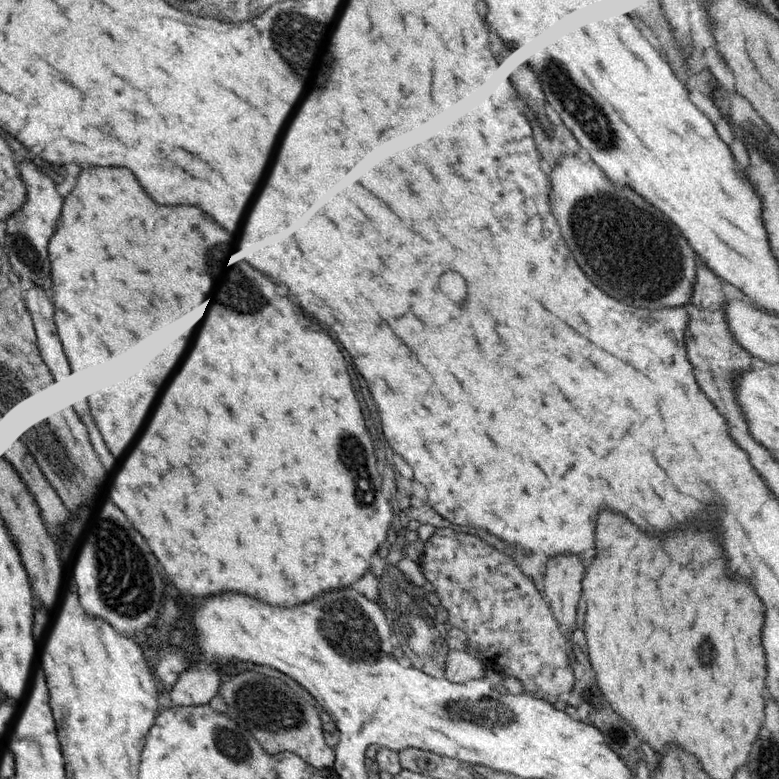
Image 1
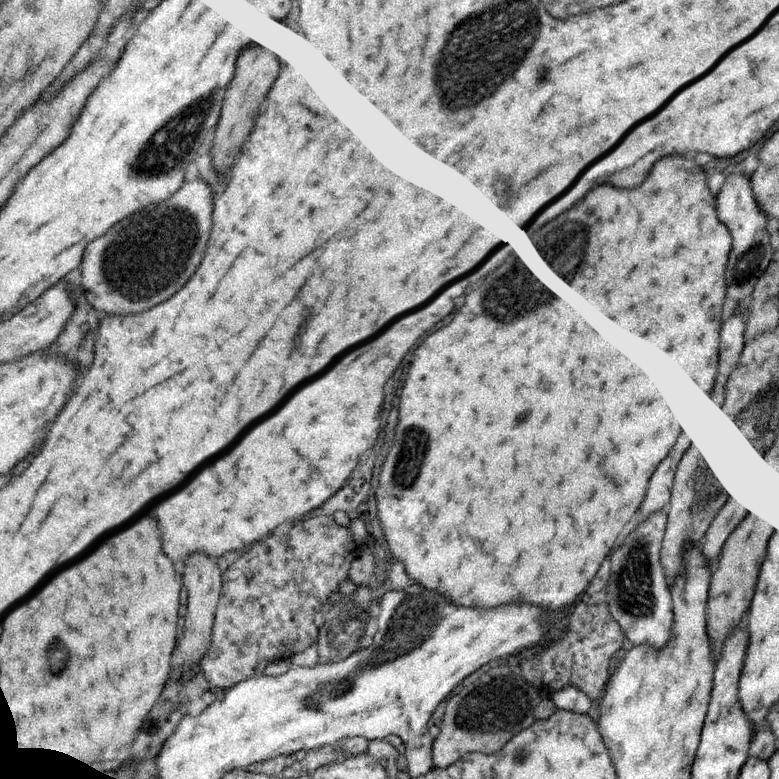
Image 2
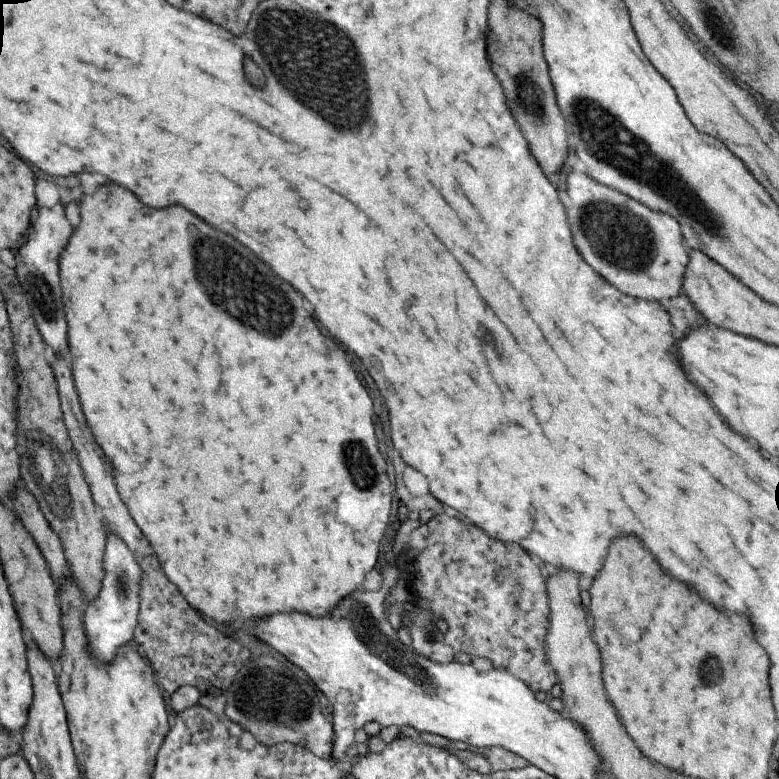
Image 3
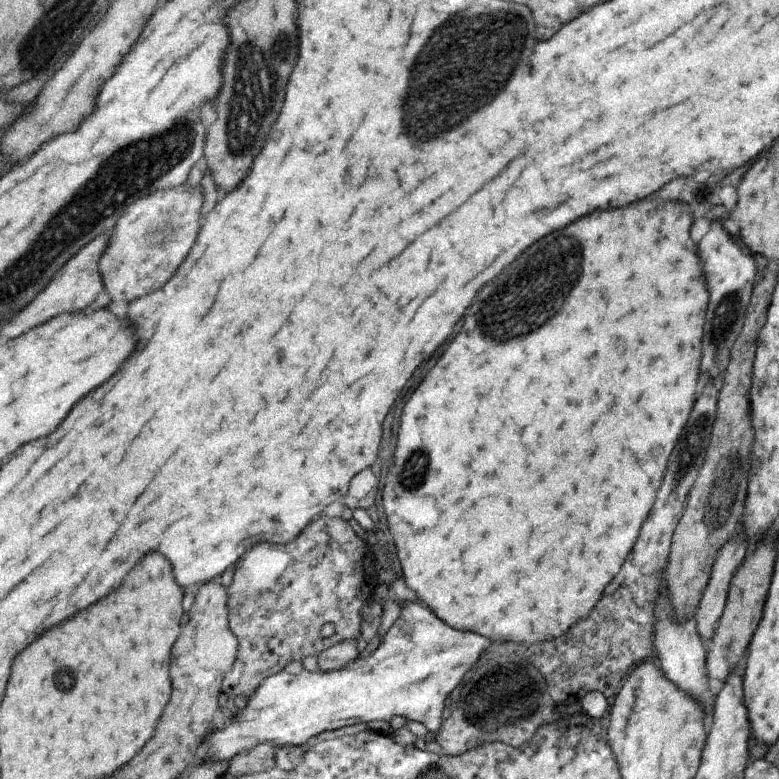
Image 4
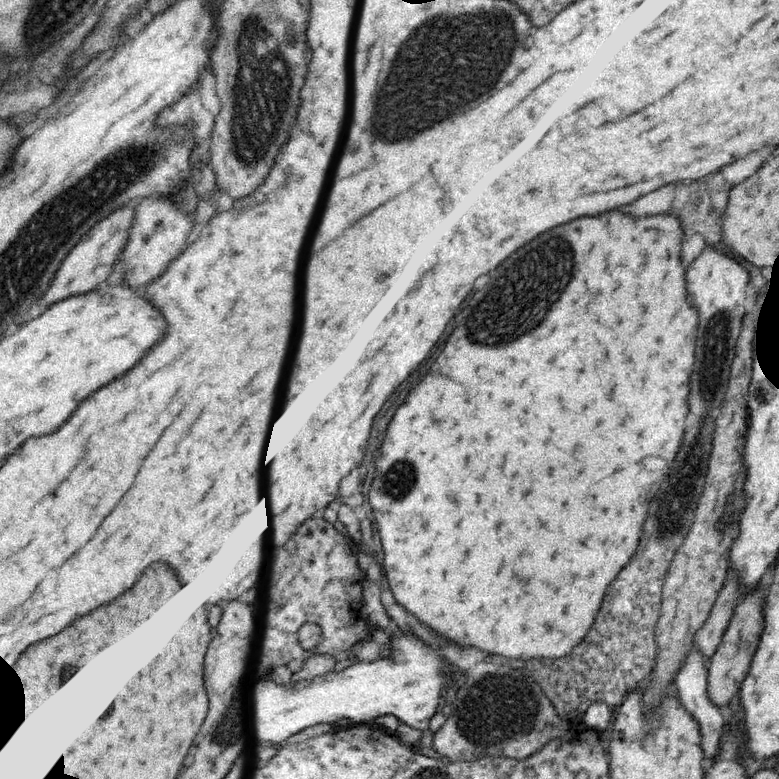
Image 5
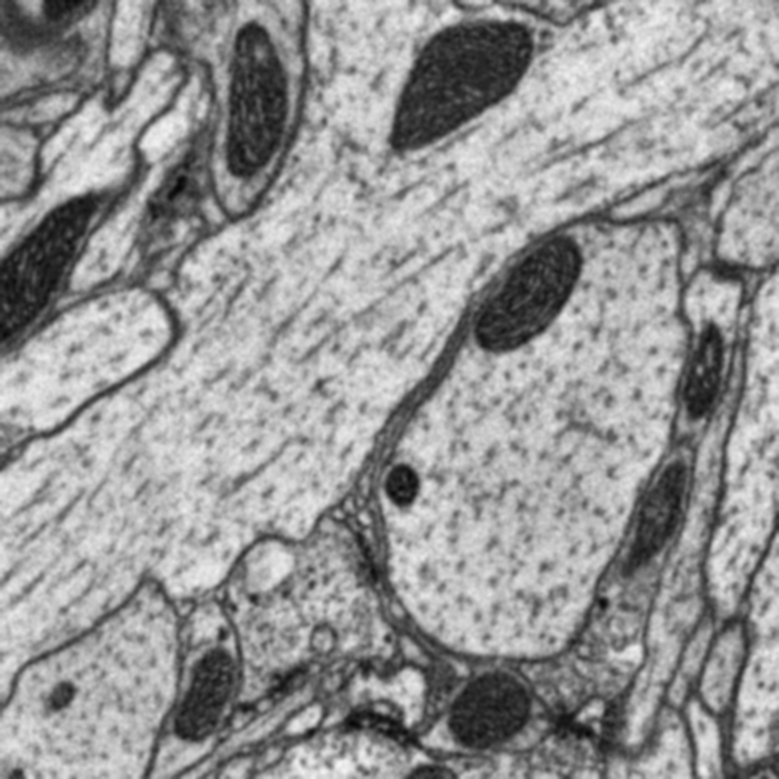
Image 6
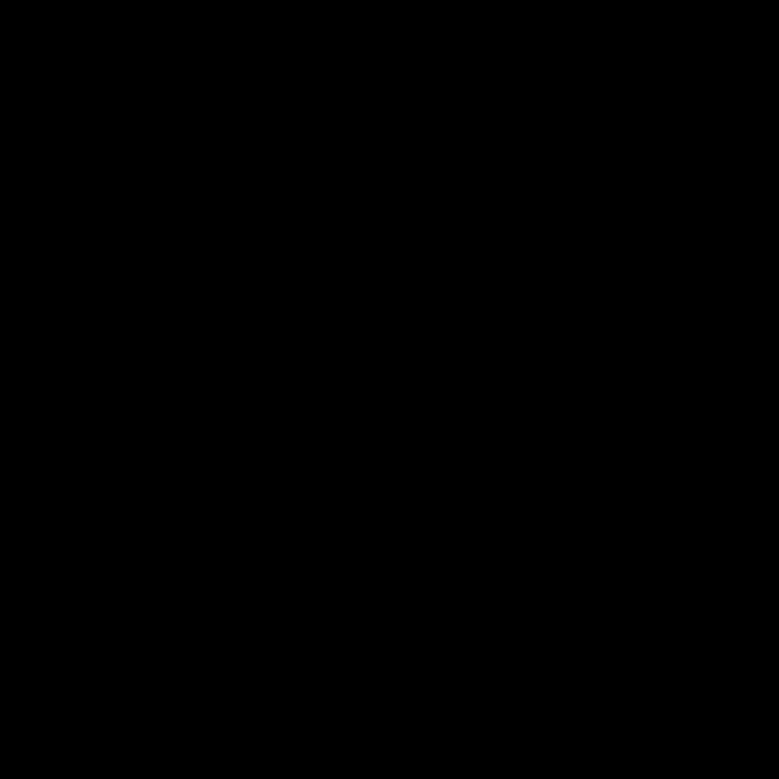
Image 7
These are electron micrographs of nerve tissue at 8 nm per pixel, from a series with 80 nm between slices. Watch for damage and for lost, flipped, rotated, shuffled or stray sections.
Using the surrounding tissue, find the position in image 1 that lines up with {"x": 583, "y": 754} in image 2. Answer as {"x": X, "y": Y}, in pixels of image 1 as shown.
{"x": 176, "y": 750}

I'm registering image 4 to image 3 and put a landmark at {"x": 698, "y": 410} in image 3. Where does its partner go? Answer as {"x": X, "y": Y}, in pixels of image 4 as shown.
{"x": 80, "y": 410}

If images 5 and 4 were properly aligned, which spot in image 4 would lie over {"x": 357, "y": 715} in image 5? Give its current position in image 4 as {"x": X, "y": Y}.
{"x": 366, "y": 713}

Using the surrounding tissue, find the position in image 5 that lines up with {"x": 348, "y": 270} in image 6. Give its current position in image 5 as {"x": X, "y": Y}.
{"x": 322, "y": 262}

